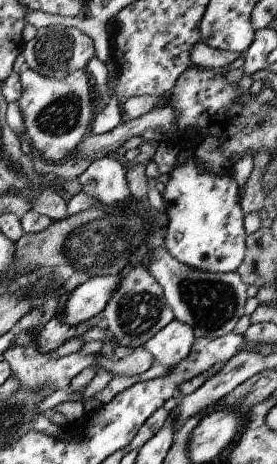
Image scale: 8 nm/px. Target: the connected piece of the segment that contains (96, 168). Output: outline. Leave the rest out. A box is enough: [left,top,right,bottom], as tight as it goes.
[76,156,130,206]

